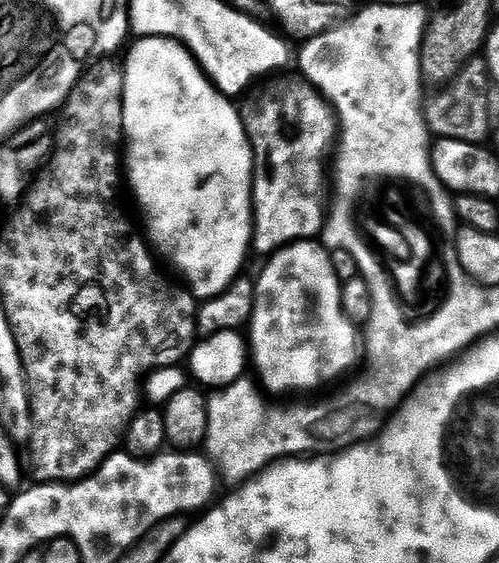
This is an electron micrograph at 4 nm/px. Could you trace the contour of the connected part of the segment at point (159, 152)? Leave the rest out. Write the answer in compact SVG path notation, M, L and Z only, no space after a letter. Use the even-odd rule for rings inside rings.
M146 36L137 39L132 49L127 49L128 57L122 60L124 70L124 101L122 102L123 143L128 144L126 152L126 184L132 187L132 196L139 208L194 208L194 186L208 184L214 190L232 192L238 186L252 186L252 148L248 145L244 127L240 121L241 109L235 108L233 101L216 89L204 74L204 69L196 63L196 57L180 43L167 36ZM208 149L217 154L206 156ZM235 156L245 156L240 162L222 162Z

